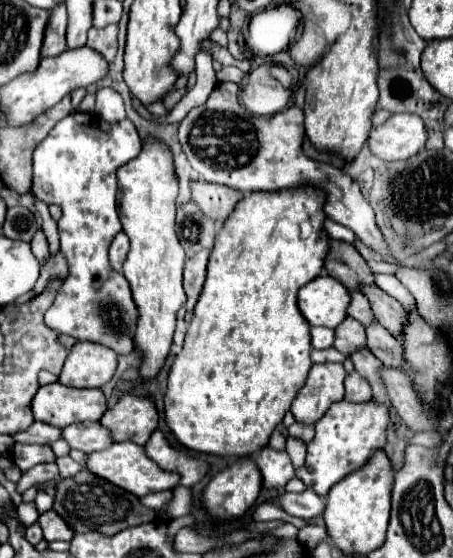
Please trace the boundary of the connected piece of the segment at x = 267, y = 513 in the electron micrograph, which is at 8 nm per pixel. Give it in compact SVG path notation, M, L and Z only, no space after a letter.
M264 503L264 505L258 505L256 511L252 513L255 522L265 522L273 520L283 520L286 522L294 523L298 529L302 529L306 523L300 521L300 518L293 517L292 515L287 514L281 508L276 507L270 503Z

